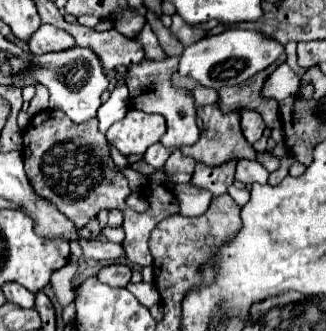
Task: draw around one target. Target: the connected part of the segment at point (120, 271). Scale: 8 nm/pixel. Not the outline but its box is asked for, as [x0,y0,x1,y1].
[98,264,130,286]

